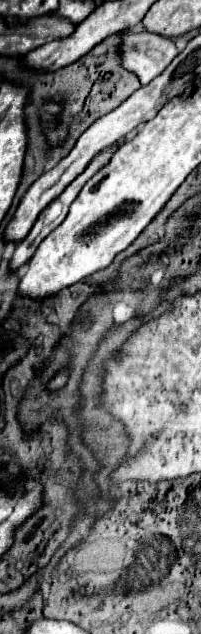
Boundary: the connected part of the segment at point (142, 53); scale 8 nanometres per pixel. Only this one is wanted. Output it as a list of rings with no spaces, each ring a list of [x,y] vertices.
[[[143,31],[139,39],[123,43],[123,67],[135,71],[141,85],[151,83],[175,59],[179,49],[171,39]]]

